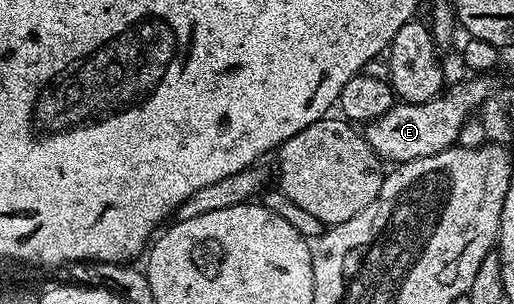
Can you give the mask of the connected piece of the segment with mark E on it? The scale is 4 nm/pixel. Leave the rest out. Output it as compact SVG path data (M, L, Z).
M468 77L456 83L434 99L423 101L400 101L389 111L371 120L366 127L366 138L369 146L376 151L381 160L392 165L408 163L418 157L430 157L442 153L442 149L457 146L459 131L471 120L476 110L488 99L488 83L484 77Z

